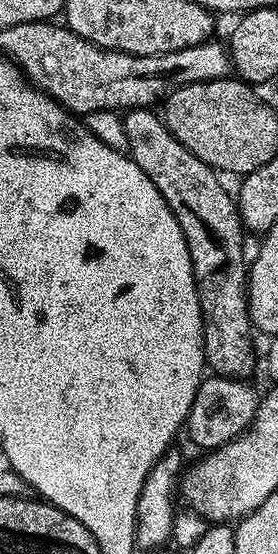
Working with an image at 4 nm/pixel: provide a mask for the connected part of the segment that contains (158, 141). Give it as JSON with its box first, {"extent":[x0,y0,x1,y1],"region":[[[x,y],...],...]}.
{"extent":[122,108,254,379],"region":[[[153,108],[129,110],[122,117],[122,123],[127,136],[128,155],[136,163],[136,167],[140,167],[140,171],[144,171],[144,175],[148,175],[152,183],[156,183],[156,191],[164,195],[164,203],[168,203],[172,215],[176,215],[176,223],[180,223],[180,231],[184,231],[200,295],[207,366],[220,377],[250,379],[254,373],[254,341],[250,338],[252,326],[248,308],[248,253],[246,257],[242,250],[244,226],[238,217],[235,198],[224,189],[219,181],[219,174],[210,165],[196,158],[196,155],[192,155],[176,140],[172,131],[168,131],[166,122]]]}

